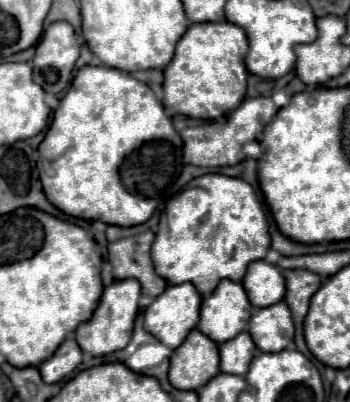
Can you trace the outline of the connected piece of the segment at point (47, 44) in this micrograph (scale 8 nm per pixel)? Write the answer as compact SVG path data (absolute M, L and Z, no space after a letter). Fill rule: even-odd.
M52 23L36 45L36 55L32 59L34 81L52 95L68 89L72 81L74 63L80 55L80 45L70 23Z

